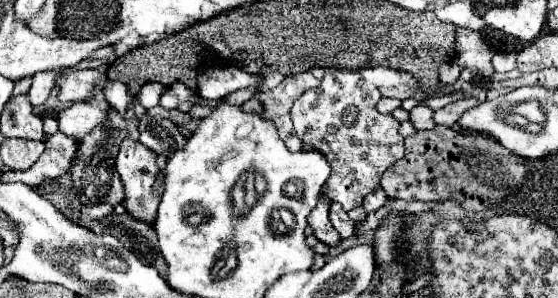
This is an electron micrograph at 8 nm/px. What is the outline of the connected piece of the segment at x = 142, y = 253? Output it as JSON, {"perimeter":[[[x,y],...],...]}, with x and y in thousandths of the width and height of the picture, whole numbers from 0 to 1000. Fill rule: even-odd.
{"perimeter":[[[194,715],[190,728],[176,742],[147,742],[147,735],[125,735],[136,742],[140,755],[161,768],[172,789],[208,789],[208,802],[237,849],[244,849],[247,869],[254,869],[262,889],[276,889],[283,916],[294,930],[294,862],[287,862],[283,809],[280,809],[280,775],[272,768],[269,748],[254,742],[237,742],[229,715],[208,721]]]}

